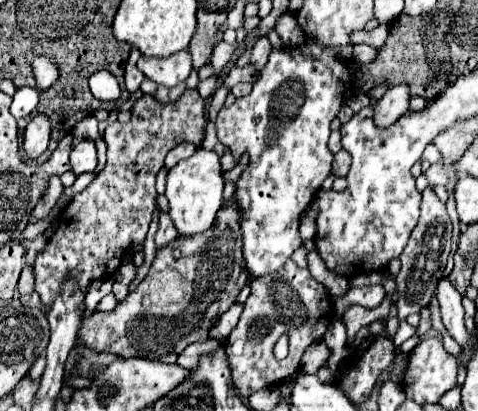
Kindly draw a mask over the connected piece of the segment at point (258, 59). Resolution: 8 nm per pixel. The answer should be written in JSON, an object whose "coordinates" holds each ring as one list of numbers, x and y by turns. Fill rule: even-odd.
{"coordinates":[[266,37,258,39,258,41,256,41,256,45,254,45,254,49,252,49,252,59,250,59,250,63,260,71,260,69,266,65,266,61,268,61,270,51,272,51,270,41,268,41]]}

